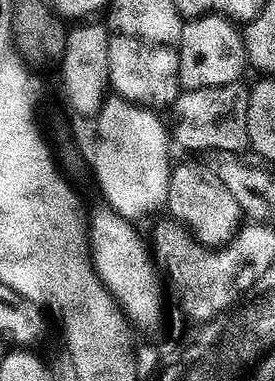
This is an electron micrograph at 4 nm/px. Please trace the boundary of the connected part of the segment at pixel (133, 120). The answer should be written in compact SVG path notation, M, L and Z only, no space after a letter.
M108 95L102 104L101 114L101 146L99 156L91 161L91 168L95 170L97 184L107 200L106 204L112 211L130 222L147 217L166 207L169 198L171 169L171 136L168 127L161 122L156 111L145 108L125 99L121 95Z

